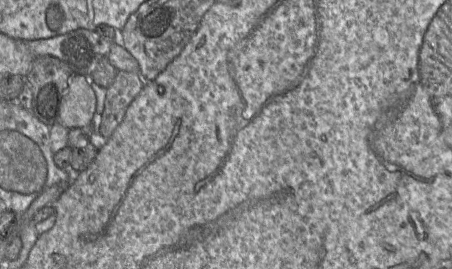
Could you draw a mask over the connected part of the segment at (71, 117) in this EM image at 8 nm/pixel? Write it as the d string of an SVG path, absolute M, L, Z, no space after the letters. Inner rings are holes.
M72 74L60 105L57 123L68 129L92 125L96 102L91 79Z

